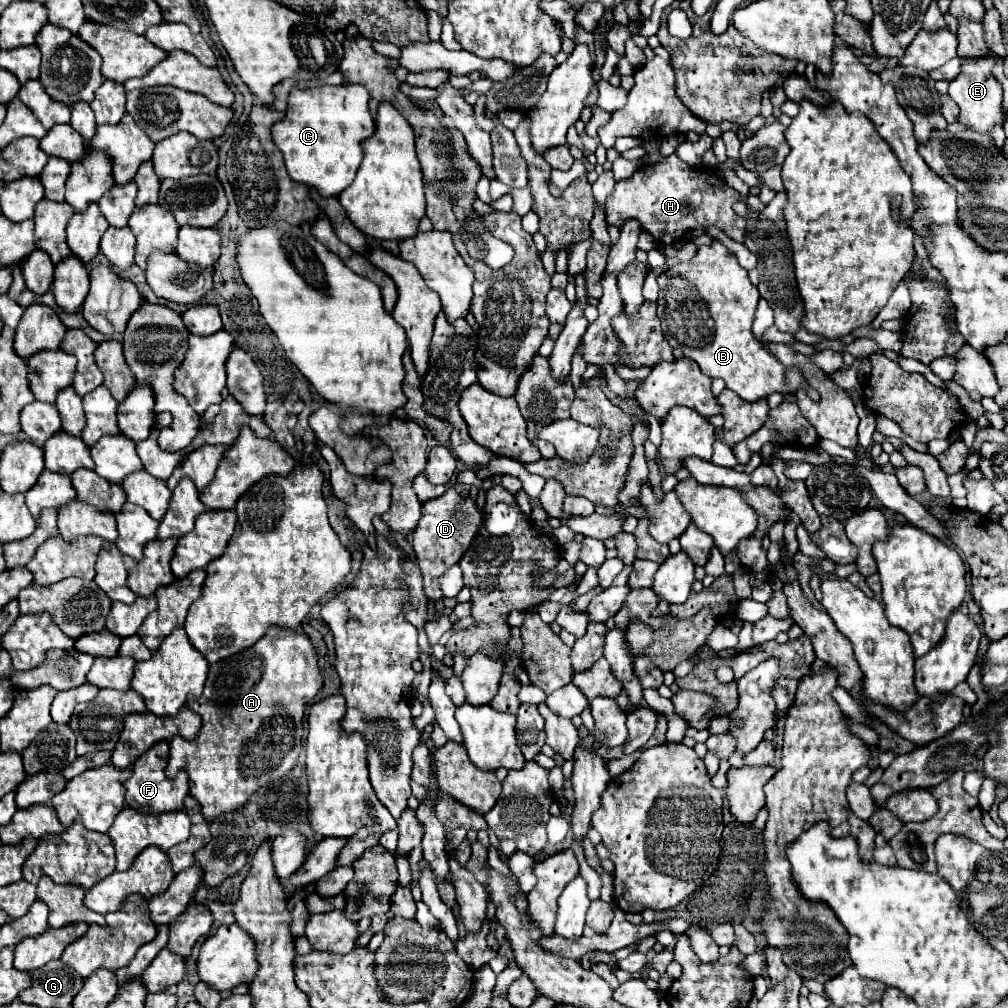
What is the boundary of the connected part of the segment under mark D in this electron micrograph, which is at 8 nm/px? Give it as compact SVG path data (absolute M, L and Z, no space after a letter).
M451 485L451 497L459 499L459 505L453 499L449 499L449 491L437 499L425 501L421 521L419 521L417 529L413 531L413 535L409 537L415 557L417 557L417 565L421 569L425 595L431 601L443 597L439 579L443 577L443 573L449 567L453 567L461 561L461 557L471 549L473 539L479 535L479 529L483 527L483 511L477 507L477 501L471 499L471 495L463 495L461 491L455 489L455 485Z

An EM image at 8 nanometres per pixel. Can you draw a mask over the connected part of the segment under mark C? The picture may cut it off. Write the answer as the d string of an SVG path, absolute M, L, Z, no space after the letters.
M323 85L315 89L293 89L289 93L289 107L285 117L271 127L273 141L281 149L285 157L285 167L291 179L315 187L323 197L339 195L345 187L349 187L355 179L355 171L361 165L361 141L371 137L375 131L375 123L369 110L369 93L363 85Z

